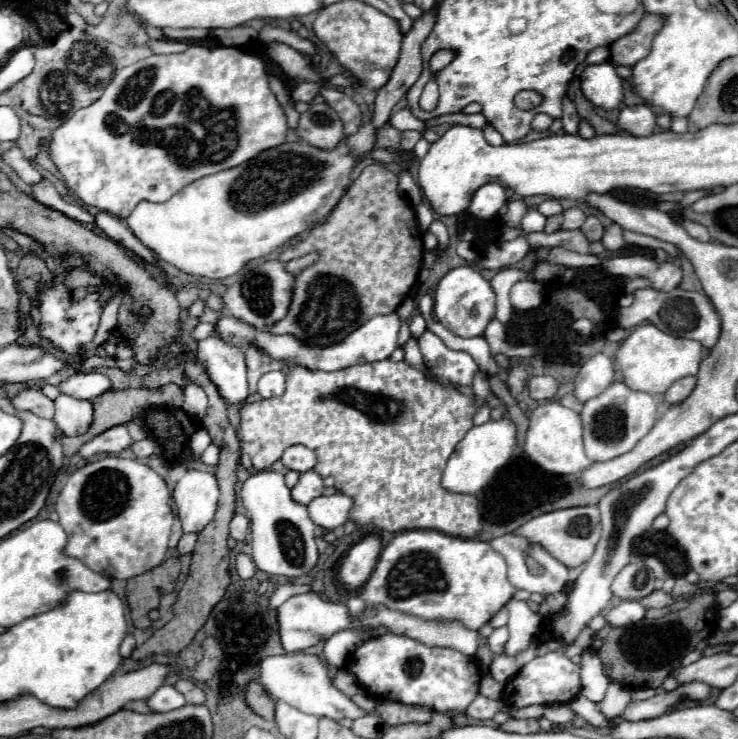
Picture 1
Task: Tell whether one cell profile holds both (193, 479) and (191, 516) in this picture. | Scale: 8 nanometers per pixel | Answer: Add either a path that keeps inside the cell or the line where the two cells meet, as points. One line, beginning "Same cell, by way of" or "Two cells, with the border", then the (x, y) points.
Same cell, by way of (195, 498)

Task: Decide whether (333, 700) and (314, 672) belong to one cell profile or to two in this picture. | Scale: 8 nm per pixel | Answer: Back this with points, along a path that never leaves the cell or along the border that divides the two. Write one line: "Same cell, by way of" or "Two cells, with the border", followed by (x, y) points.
Same cell, by way of (320, 686)

